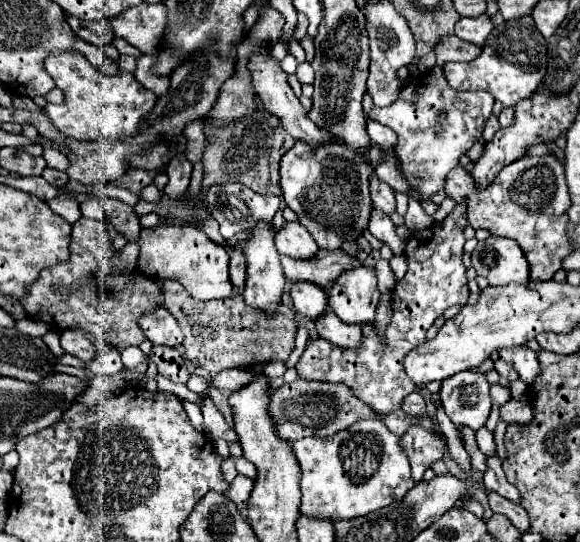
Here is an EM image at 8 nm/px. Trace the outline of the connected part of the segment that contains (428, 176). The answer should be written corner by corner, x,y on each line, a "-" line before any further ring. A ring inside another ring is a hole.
445,35
435,47
437,67
429,73
429,77
405,85
393,105
383,109
373,107
369,113
371,119
387,125
397,133
395,155
399,159
401,171
407,183
413,185
423,199
431,199
433,193
445,187
447,173
457,167
459,157
465,155
481,137
485,121
489,119
495,103
495,99
487,93
455,91
449,87
443,75
443,65
449,61
469,61
469,53
475,53
475,57
479,57
481,49
455,35

